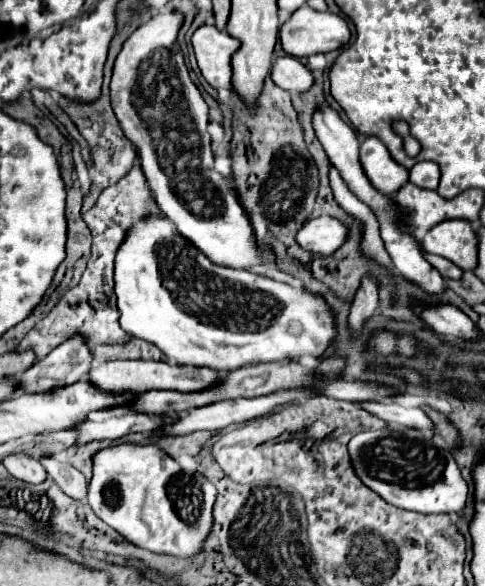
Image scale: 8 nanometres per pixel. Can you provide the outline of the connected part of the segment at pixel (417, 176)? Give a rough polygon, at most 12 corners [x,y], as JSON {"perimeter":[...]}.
{"perimeter":[[419,161],[409,169],[409,181],[437,189],[439,165]]}

